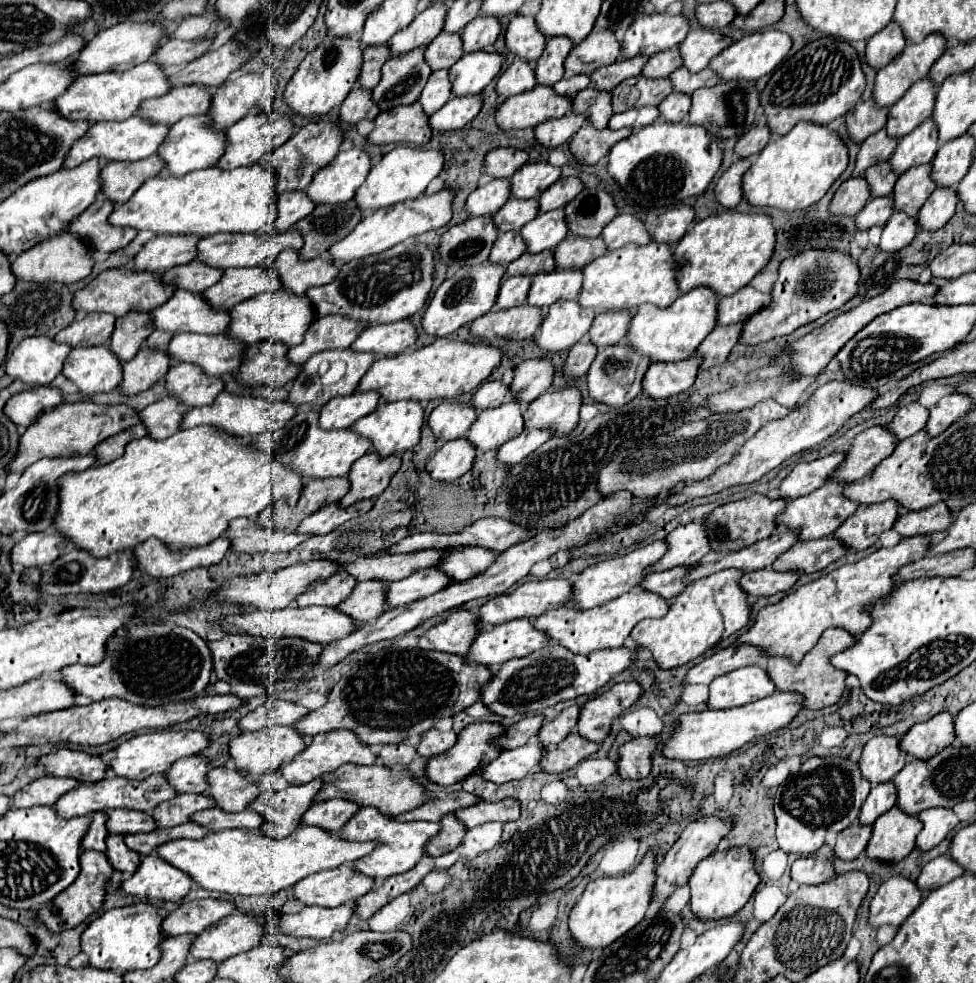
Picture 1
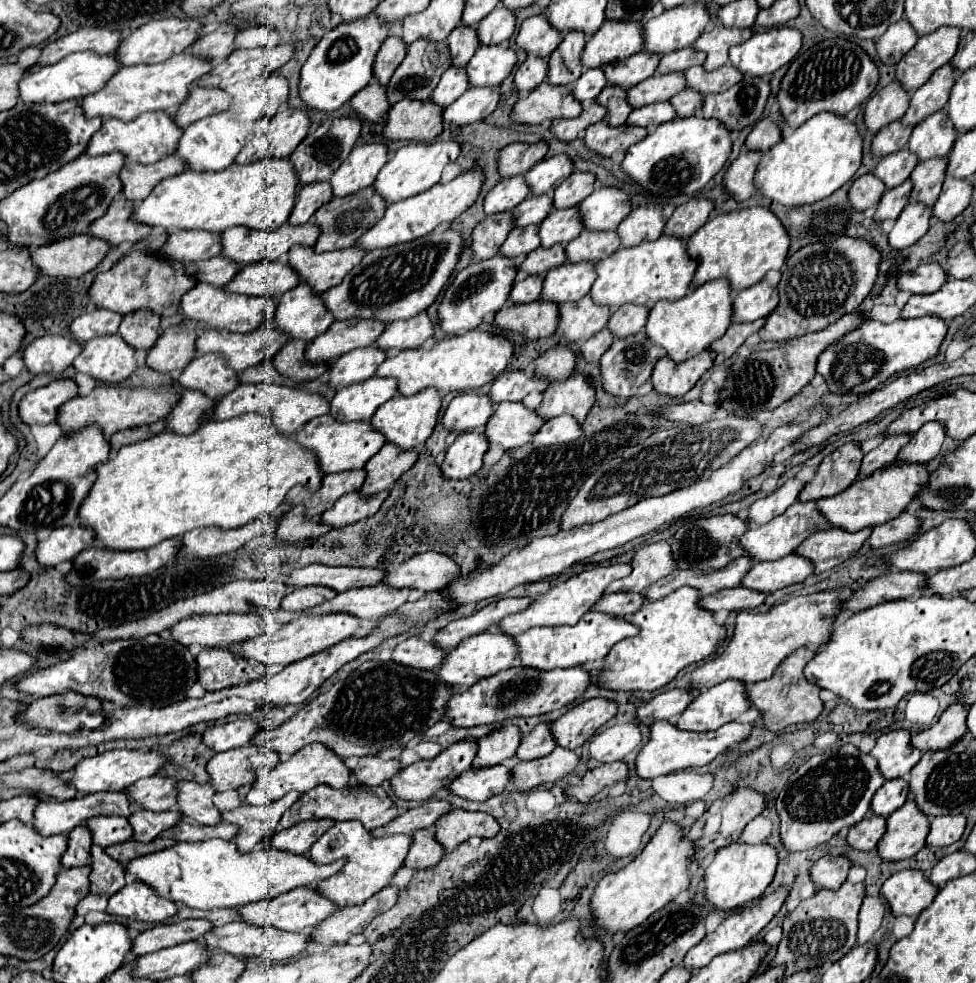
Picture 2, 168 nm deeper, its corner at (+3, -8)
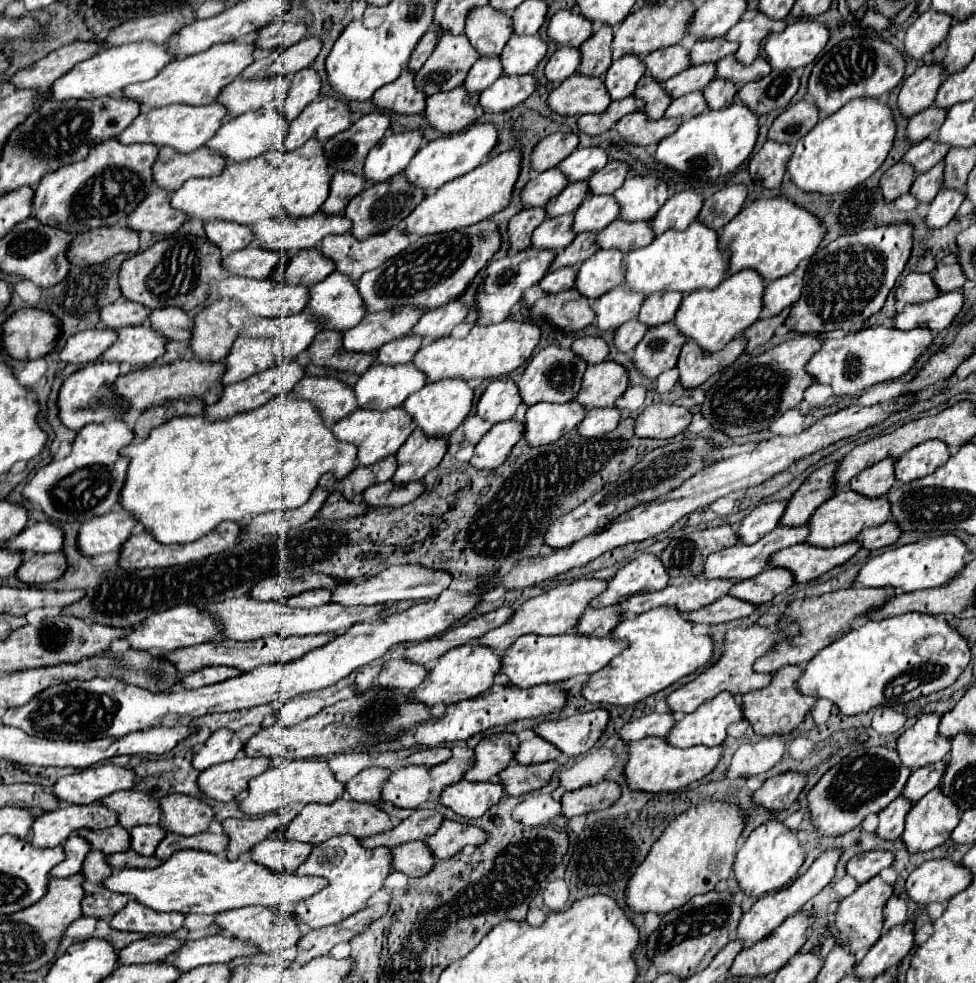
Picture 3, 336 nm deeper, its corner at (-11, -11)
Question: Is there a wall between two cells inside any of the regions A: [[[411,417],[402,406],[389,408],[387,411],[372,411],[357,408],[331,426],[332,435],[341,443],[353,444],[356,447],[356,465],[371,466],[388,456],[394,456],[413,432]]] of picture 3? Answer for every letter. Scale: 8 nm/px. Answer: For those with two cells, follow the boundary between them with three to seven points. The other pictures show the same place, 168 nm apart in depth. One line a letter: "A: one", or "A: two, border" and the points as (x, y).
A: one

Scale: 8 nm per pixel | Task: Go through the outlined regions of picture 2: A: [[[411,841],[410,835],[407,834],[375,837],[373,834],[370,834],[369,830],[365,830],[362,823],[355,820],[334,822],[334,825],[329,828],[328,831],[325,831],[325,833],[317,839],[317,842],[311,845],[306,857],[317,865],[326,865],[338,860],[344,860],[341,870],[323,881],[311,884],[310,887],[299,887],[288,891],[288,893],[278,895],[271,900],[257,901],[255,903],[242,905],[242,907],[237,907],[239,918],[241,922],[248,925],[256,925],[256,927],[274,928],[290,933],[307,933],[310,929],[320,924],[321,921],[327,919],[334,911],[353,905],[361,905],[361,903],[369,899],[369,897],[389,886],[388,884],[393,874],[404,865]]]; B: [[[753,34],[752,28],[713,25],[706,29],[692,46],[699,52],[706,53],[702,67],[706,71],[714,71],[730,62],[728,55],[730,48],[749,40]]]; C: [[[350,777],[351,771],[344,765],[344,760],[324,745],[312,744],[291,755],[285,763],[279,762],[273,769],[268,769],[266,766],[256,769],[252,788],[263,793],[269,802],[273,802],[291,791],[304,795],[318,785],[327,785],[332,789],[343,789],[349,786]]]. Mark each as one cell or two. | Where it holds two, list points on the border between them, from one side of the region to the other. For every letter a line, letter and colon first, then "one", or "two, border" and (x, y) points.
A: two, border (308, 887), (327, 897), (338, 908)
B: one
C: one

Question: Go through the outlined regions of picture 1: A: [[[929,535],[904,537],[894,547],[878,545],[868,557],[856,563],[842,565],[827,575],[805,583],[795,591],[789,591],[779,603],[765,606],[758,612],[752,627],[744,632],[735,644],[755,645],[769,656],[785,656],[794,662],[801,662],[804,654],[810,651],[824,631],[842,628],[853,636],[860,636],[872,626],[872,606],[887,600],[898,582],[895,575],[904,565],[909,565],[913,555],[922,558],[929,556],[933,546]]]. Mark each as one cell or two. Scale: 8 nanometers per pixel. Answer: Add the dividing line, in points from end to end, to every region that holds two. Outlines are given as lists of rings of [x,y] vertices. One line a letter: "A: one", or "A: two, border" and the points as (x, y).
A: one

